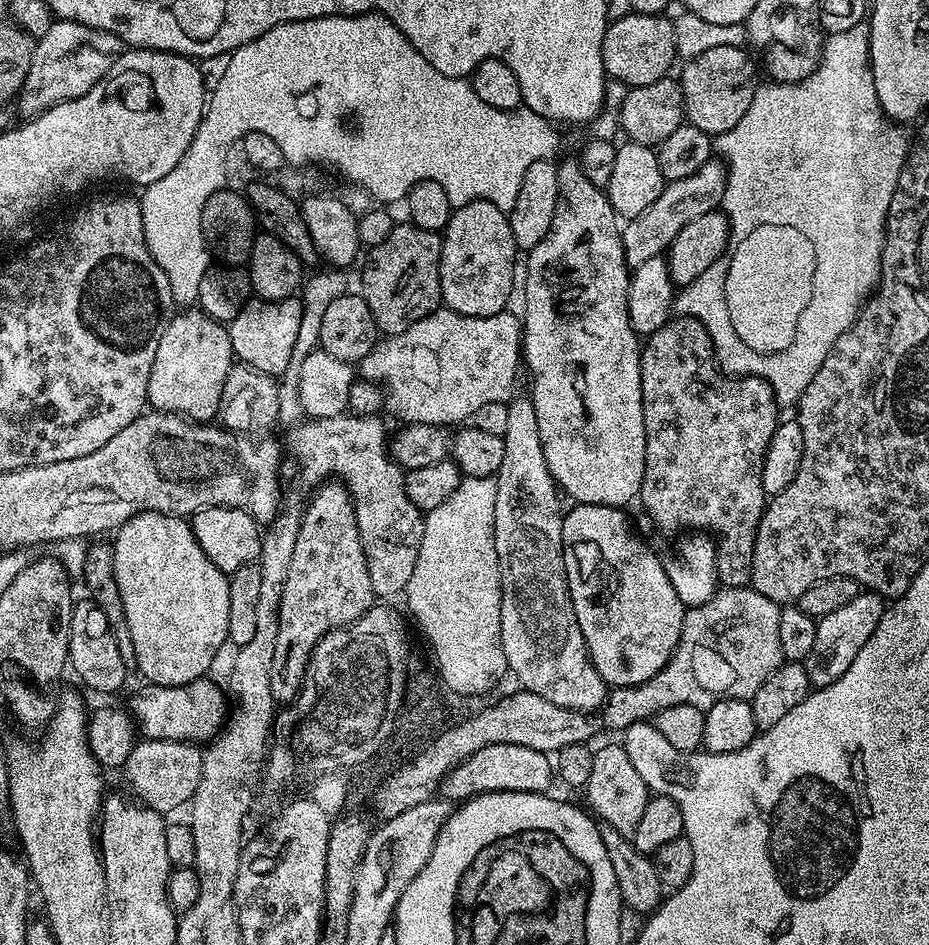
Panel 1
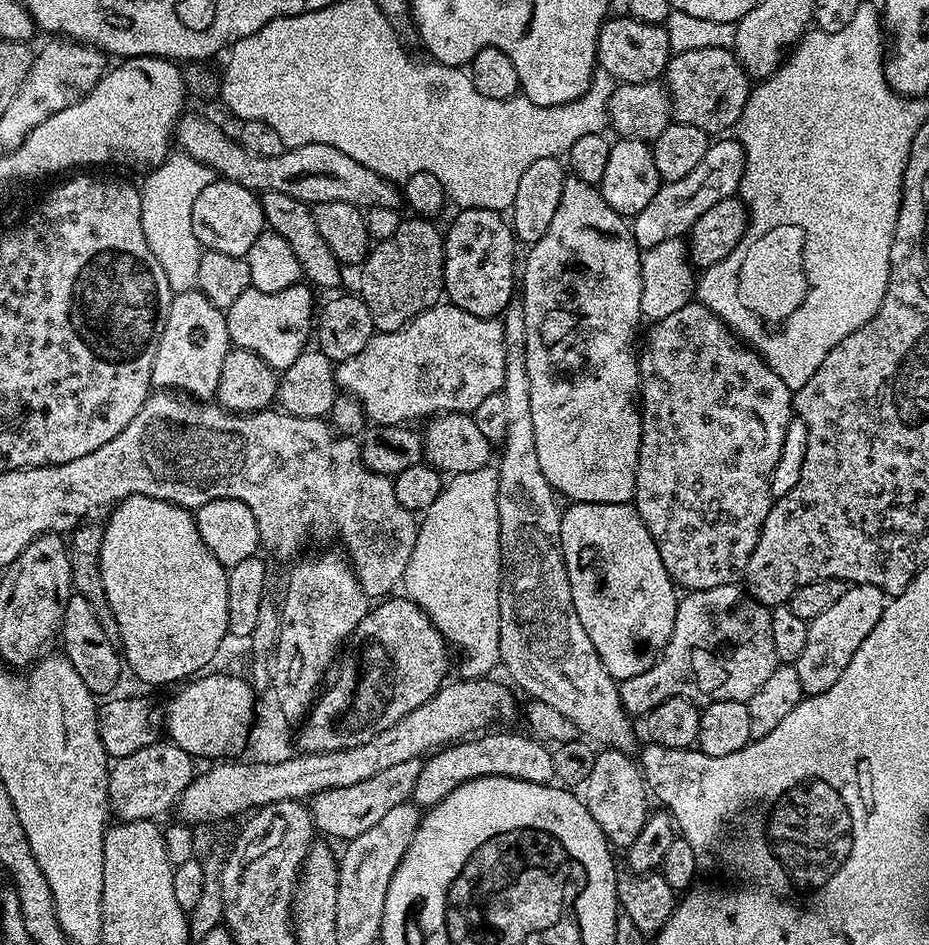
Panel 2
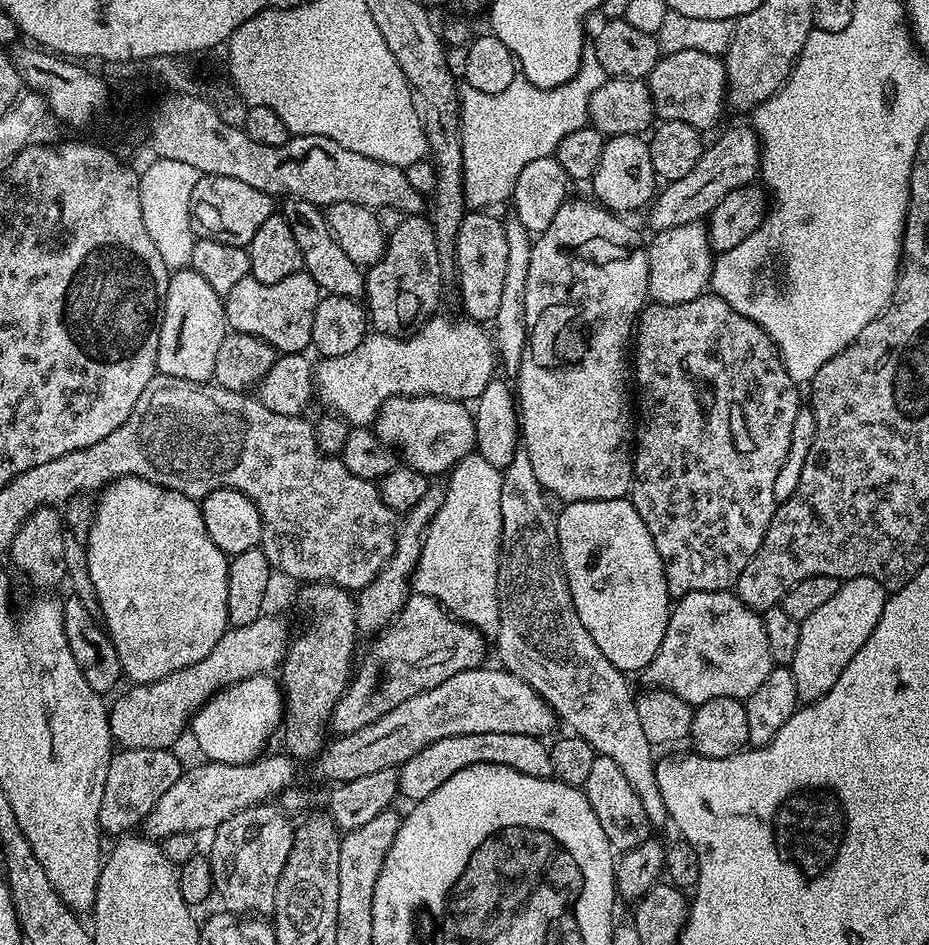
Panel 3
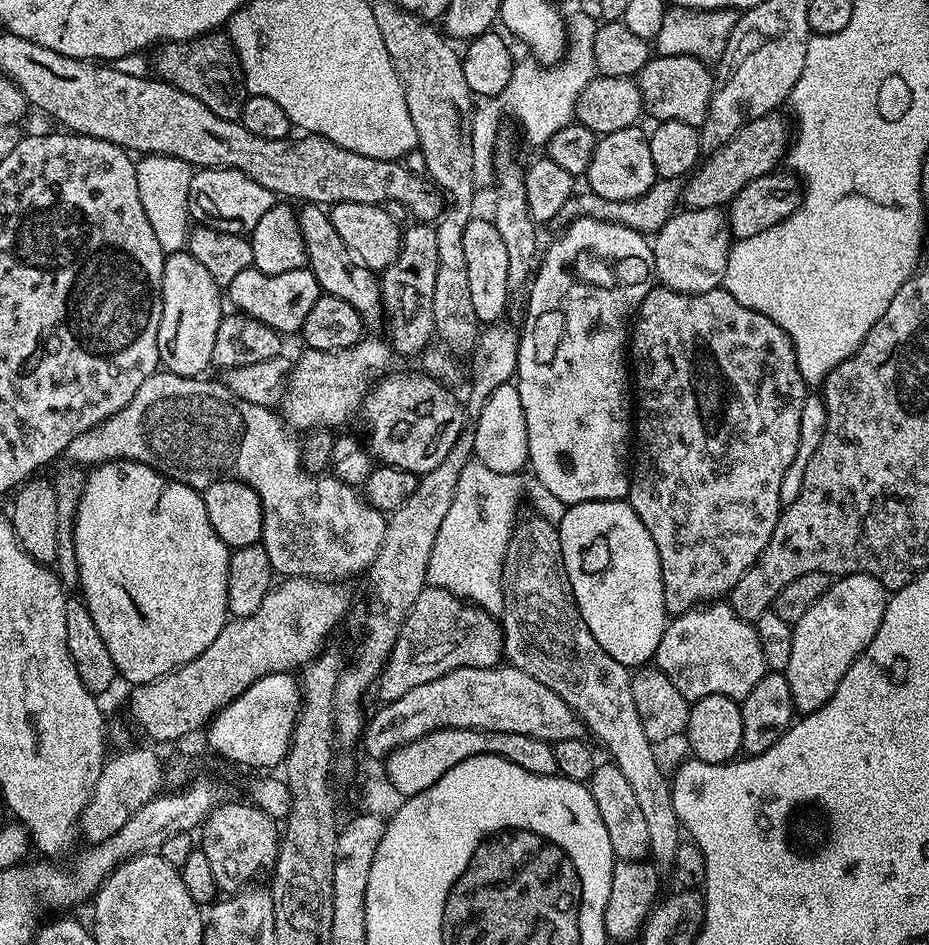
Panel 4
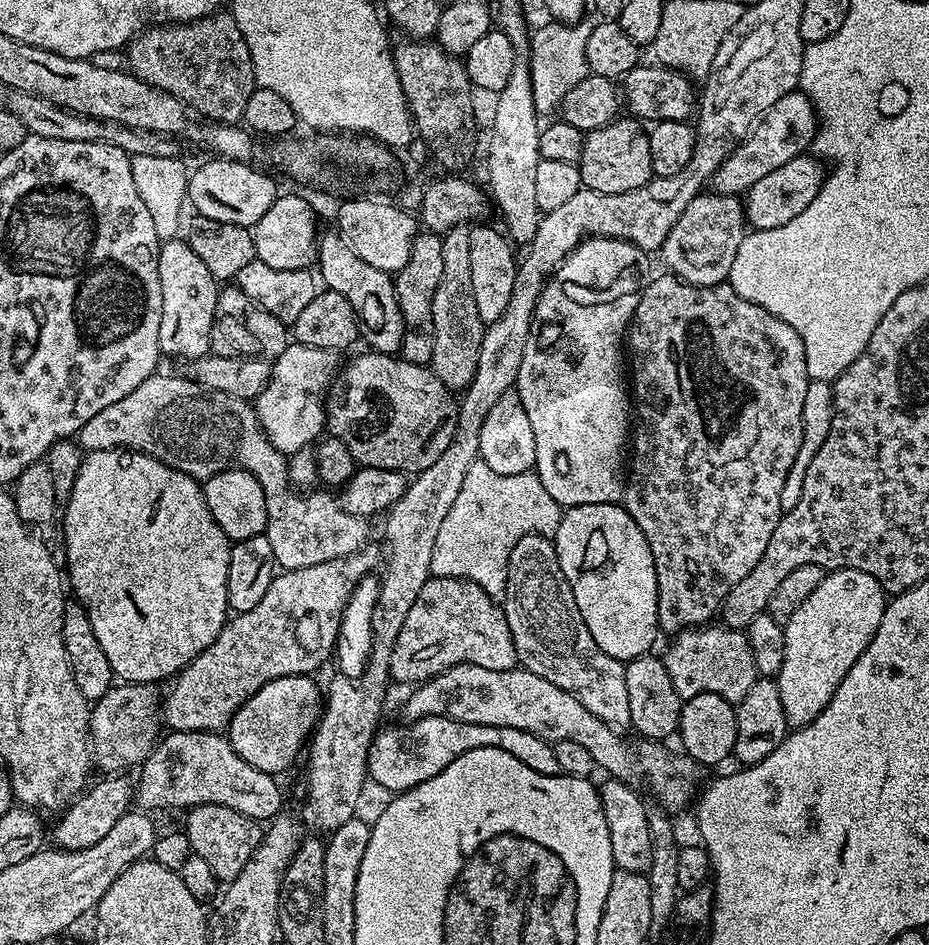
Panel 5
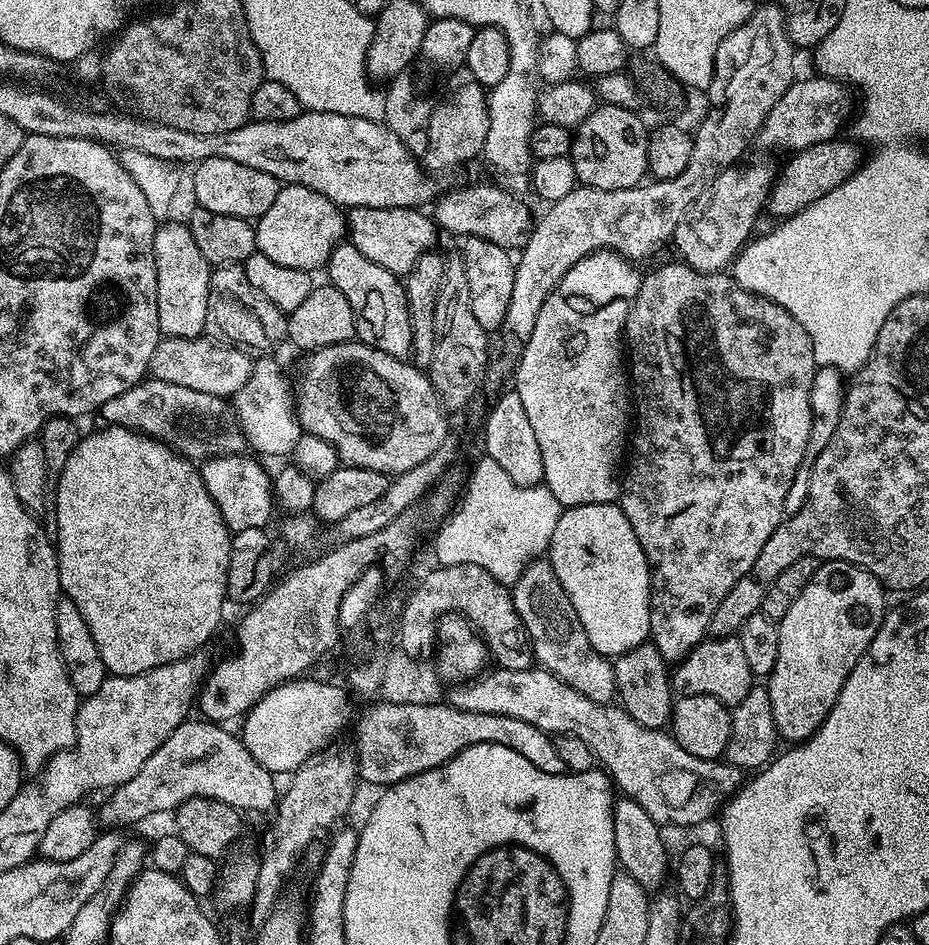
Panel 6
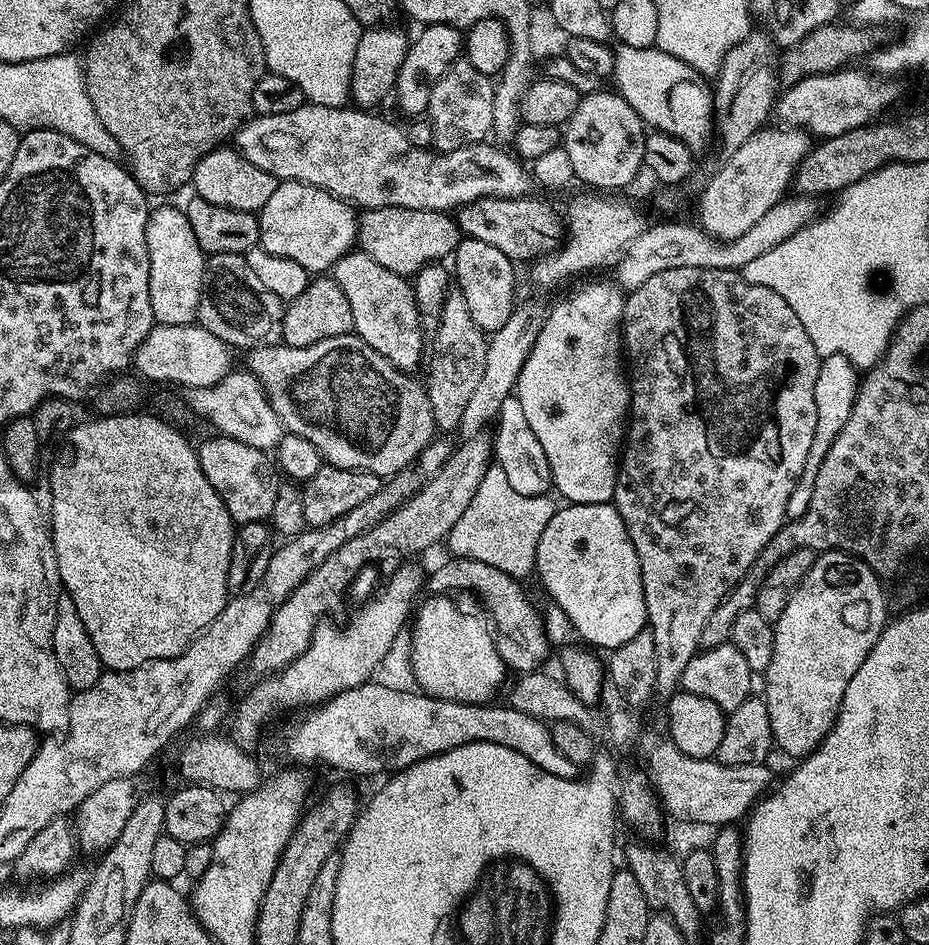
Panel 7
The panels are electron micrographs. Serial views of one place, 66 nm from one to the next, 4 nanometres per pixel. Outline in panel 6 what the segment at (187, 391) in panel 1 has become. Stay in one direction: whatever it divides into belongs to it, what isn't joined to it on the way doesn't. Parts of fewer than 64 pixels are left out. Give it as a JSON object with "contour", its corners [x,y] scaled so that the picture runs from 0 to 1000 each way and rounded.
{"contour":[[[173,236],[166,248],[166,281],[170,286],[170,345],[178,357],[187,359],[210,359],[219,357],[222,348],[222,324],[226,311],[226,294],[228,284],[222,273],[217,273],[217,265],[213,265],[213,256],[209,256],[209,248],[205,248],[201,236]]]}

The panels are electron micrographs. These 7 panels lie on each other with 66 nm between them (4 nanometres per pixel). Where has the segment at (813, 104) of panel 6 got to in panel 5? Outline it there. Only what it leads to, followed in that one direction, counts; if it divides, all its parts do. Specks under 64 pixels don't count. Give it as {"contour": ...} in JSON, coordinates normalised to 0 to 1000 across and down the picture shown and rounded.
{"contour":[[[858,95],[837,104],[837,108],[833,108],[833,112],[829,112],[829,116],[825,116],[822,124],[815,129],[809,141],[788,160],[781,171],[777,171],[775,179],[766,186],[765,198],[777,207],[804,204],[807,196],[816,193],[816,188],[837,180],[837,176],[846,176],[850,167],[867,164],[873,158],[879,139],[878,114],[871,102]]]}

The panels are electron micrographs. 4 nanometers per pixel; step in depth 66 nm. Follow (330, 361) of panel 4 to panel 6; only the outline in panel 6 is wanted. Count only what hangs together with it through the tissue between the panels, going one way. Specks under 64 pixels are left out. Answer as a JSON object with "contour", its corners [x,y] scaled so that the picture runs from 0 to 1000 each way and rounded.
{"contour":[[[280,379],[274,382],[271,386],[271,399],[265,404],[265,408],[260,408],[260,413],[256,413],[254,418],[249,420],[248,426],[254,437],[254,443],[258,447],[258,454],[263,457],[263,463],[266,469],[271,472],[271,475],[274,479],[278,479],[281,484],[284,483],[307,483],[306,485],[313,484],[315,476],[319,474],[319,469],[323,467],[323,462],[325,460],[325,454],[323,451],[323,447],[321,443],[321,432],[320,429],[316,426],[316,419],[314,423],[314,411],[310,407],[310,402],[306,399],[306,394],[301,390],[301,385],[297,381],[284,381],[288,379]]]}

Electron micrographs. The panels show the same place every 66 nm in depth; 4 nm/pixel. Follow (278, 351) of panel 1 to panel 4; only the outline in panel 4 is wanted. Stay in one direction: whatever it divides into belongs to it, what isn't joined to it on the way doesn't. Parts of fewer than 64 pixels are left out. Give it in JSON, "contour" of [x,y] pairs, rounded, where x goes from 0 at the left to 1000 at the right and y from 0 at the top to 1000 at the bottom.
{"contour":[[[330,281],[321,286],[308,286],[308,290],[282,290],[282,286],[269,283],[257,288],[252,294],[252,298],[248,298],[243,303],[244,321],[247,323],[250,321],[254,325],[251,327],[255,331],[273,337],[302,353],[309,353],[309,351],[322,352],[329,341],[329,332],[334,332],[334,327],[338,325],[338,320],[342,320],[342,315],[346,312],[347,306],[342,294],[338,294],[338,290]]]}

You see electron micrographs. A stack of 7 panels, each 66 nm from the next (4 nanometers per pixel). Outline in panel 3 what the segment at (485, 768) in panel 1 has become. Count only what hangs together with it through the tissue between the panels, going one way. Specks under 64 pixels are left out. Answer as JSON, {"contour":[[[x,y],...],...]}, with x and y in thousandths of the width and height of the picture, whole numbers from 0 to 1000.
{"contour":[[[493,777],[489,781],[471,781],[450,798],[446,798],[436,808],[432,808],[429,841],[436,842],[439,849],[454,844],[463,844],[480,823],[489,823],[493,815],[511,808],[535,808],[549,811],[549,815],[558,815],[558,819],[566,819],[571,823],[591,824],[594,821],[594,807],[590,797],[591,788],[582,780],[566,777]]]}

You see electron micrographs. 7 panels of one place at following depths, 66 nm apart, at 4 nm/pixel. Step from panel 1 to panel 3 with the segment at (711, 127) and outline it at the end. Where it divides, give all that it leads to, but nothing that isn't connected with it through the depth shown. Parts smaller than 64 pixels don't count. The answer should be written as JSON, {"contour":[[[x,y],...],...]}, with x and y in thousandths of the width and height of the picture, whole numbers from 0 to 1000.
{"contour":[[[753,53],[716,56],[695,83],[705,109],[706,123],[714,128],[738,129],[755,140],[772,131],[781,116],[783,80],[778,62]]]}

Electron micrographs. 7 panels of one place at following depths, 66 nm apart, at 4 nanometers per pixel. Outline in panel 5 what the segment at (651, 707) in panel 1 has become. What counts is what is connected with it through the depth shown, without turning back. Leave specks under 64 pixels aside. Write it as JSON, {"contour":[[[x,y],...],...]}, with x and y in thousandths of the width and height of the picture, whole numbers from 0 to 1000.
{"contour":[[[766,663],[737,665],[722,674],[723,683],[713,690],[717,713],[721,713],[721,722],[726,722],[726,730],[730,730],[733,742],[751,734],[773,734],[794,743],[803,739],[803,730],[816,719],[804,672],[794,665]]]}

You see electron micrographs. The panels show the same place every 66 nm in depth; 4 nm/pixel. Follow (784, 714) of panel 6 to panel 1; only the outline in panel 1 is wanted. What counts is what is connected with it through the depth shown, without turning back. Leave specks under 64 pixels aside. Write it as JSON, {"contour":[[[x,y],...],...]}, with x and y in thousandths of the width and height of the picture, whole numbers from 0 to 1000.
{"contour":[[[928,624],[917,636],[911,637],[911,641],[905,641],[903,646],[897,646],[895,650],[879,655],[876,685],[863,699],[870,714],[870,723],[875,729],[888,728],[902,722],[902,717],[906,717],[906,713],[915,709],[915,701],[924,696],[924,688],[928,688],[936,671],[941,671],[953,642],[953,632],[938,624]]]}

